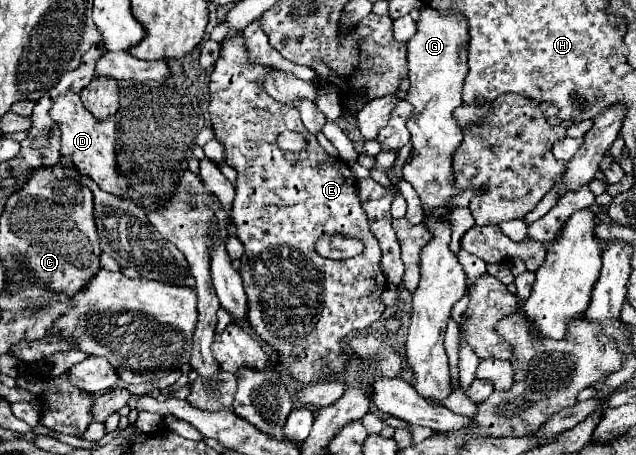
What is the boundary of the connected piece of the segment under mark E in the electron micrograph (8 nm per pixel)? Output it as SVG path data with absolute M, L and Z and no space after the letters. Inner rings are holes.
M239 32L237 36L225 40L221 44L221 56L219 60L215 62L215 68L211 72L211 82L209 82L209 90L211 90L211 104L209 104L209 112L211 112L211 122L213 122L213 130L215 130L215 136L217 140L223 142L225 146L225 158L227 158L227 164L233 166L237 170L237 182L235 182L235 200L233 200L233 210L231 210L231 216L233 216L233 222L237 224L237 238L243 242L245 246L245 254L241 256L241 278L243 278L243 286L245 286L245 292L247 292L247 302L249 302L249 322L251 326L255 328L255 332L273 348L277 350L279 354L279 362L289 370L289 374L301 382L301 384L309 384L313 380L319 380L319 378L325 378L325 376L333 376L333 374L339 374L345 370L345 364L349 360L349 354L343 352L345 348L345 338L347 334L355 334L355 332L361 332L365 330L367 326L371 326L375 320L379 320L379 316L383 314L385 310L385 304L381 300L381 292L385 290L387 286L387 280L383 276L383 270L381 270L381 252L379 252L379 244L373 236L373 232L369 230L369 220L361 208L361 200L355 192L355 176L353 172L349 170L349 166L343 162L343 160L337 160L337 158L331 158L317 142L317 138L309 132L305 132L305 126L301 124L301 116L297 112L297 108L293 106L285 106L277 100L273 100L265 88L263 88L263 82L265 82L265 72L269 72L269 68L273 66L263 66L263 64L257 64L257 62L251 62L249 60L249 52L245 48L245 38L243 38L243 32ZM283 130L295 130L299 134L303 134L303 138L307 140L307 148L303 148L301 152L285 152L277 146L277 136L283 132ZM331 232L339 232L339 234L349 234L349 236L355 236L355 238L361 238L365 242L365 252L361 256L355 256L351 260L327 260L327 258L321 258L317 252L315 252L315 240L323 234L331 234Z

